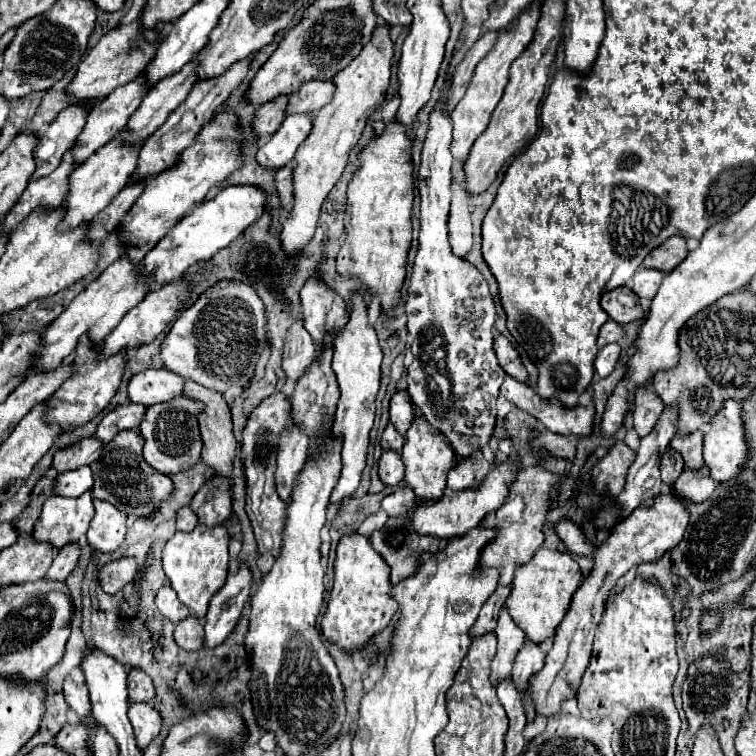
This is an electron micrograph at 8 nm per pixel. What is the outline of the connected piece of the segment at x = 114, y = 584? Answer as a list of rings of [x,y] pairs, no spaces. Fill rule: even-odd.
[[[117,558],[117,560],[107,562],[99,570],[99,576],[97,576],[97,580],[101,584],[101,590],[105,594],[119,594],[119,592],[123,592],[123,588],[133,582],[137,568],[139,566],[137,566],[135,558]]]

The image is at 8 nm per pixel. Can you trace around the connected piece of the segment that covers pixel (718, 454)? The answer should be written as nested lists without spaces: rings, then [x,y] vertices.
[[[725,400],[721,412],[713,416],[709,422],[709,430],[703,436],[703,462],[709,468],[709,476],[717,482],[731,480],[739,474],[741,464],[749,456],[749,446],[745,440],[745,430],[743,430],[743,420],[741,420],[741,404],[735,400]]]

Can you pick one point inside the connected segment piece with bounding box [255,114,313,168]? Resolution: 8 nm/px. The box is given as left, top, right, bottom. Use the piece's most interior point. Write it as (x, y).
(279, 151)

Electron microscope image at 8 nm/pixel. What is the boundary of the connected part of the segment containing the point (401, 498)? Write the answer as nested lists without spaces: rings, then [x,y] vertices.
[[[397,488],[397,492],[383,498],[381,508],[389,516],[407,516],[409,508],[413,508],[413,504],[419,504],[417,496],[413,496],[413,490],[411,488]]]

